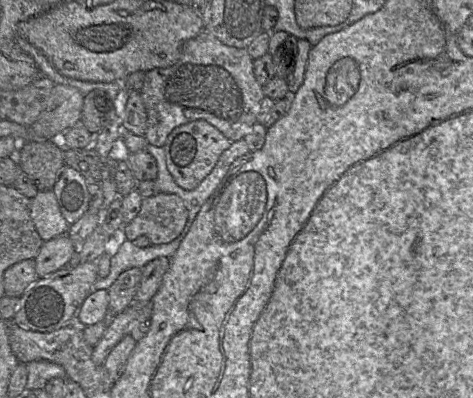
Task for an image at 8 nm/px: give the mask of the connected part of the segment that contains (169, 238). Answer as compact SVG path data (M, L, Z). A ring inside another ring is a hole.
M159 192L142 199L138 215L123 225L128 241L146 236L152 245L168 244L176 239L186 225L188 209L176 194Z

